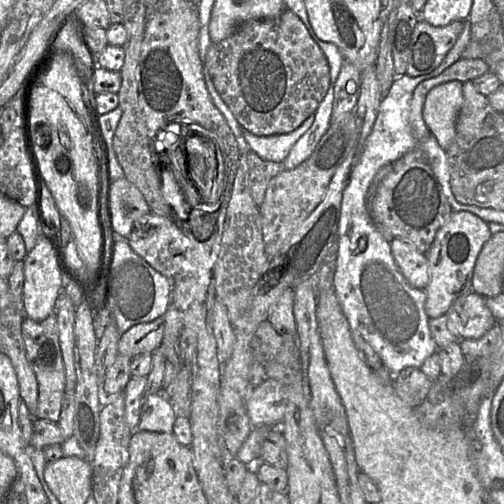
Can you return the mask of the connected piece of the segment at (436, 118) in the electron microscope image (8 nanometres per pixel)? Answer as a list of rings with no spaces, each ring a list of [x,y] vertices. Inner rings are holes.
[[[460,81],[443,83],[428,93],[424,103],[424,120],[445,151],[455,137],[457,116],[464,102],[463,85]]]

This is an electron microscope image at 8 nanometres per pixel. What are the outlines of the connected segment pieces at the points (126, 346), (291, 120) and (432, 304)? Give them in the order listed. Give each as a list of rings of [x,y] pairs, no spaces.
[[[165,318],[140,323],[124,332],[118,342],[118,354],[134,358],[140,354],[153,353],[160,347],[164,336]]]
[[[284,9],[272,18],[242,23],[224,40],[211,43],[205,64],[210,78],[243,130],[258,136],[289,133],[314,114],[330,86],[330,66],[299,17]]]
[[[453,211],[447,222],[437,231],[426,253],[430,278],[424,290],[425,311],[429,318],[446,315],[458,297],[472,291],[472,276],[477,258],[492,235],[488,223],[468,211]]]

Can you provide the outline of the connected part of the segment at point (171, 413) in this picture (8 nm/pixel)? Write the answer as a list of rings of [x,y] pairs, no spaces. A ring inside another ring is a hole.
[[[163,392],[150,394],[141,407],[140,422],[136,430],[173,433],[176,413]]]

